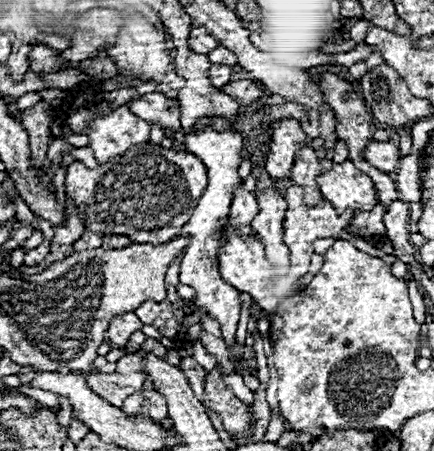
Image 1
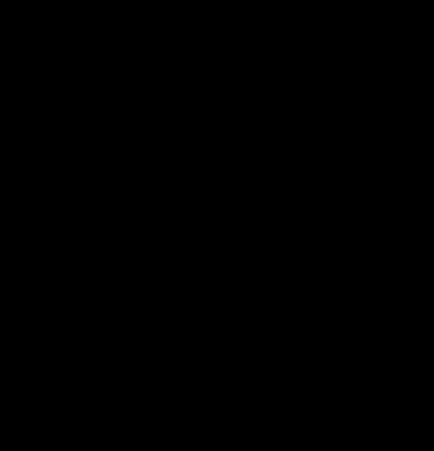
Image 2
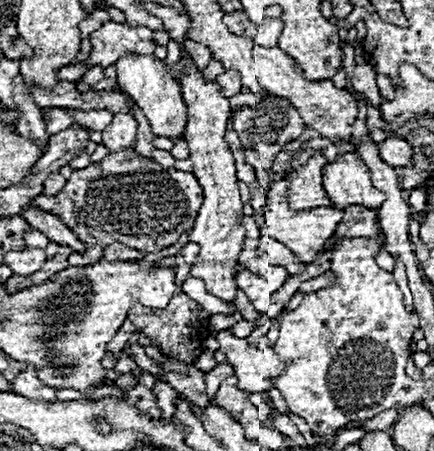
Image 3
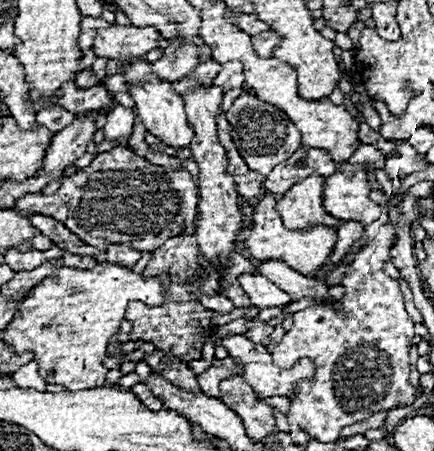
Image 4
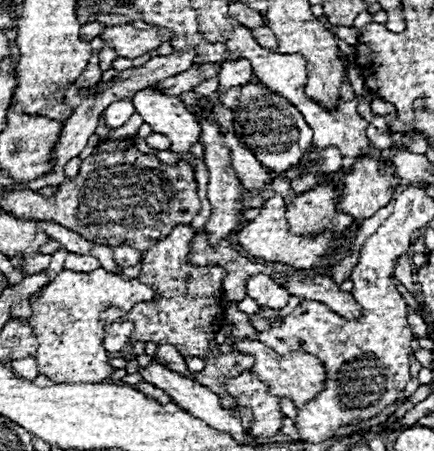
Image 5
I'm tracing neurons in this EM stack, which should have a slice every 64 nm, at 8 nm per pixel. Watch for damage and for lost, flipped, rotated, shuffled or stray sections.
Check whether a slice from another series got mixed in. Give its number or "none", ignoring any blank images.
none

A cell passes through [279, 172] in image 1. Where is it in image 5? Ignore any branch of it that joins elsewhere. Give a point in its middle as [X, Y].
[276, 132]

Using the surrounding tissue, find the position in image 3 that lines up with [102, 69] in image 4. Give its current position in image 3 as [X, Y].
[104, 71]

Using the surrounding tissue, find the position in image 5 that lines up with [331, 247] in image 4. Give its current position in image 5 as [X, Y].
[335, 241]

